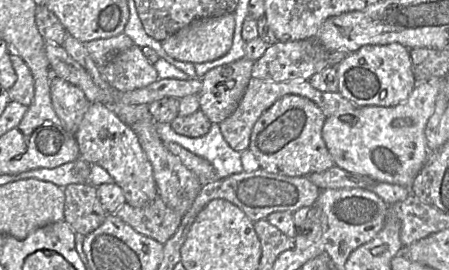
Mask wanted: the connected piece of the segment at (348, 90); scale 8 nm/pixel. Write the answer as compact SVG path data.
M401 44L366 45L351 53L337 67L338 92L358 107L392 107L406 101L416 81L409 49Z

